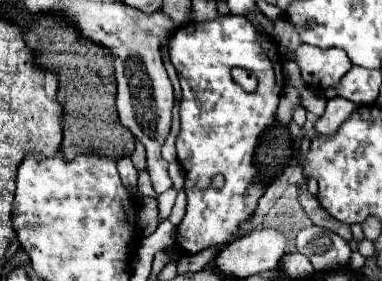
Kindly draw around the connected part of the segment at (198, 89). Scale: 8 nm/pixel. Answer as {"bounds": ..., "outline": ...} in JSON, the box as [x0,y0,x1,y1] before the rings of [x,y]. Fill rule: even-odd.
{"bounds":[169,17,285,253],"outline":[[[217,17],[207,23],[189,23],[181,27],[169,39],[169,57],[173,67],[177,69],[181,81],[181,133],[177,137],[177,159],[185,171],[185,193],[187,193],[187,213],[177,227],[177,243],[187,253],[199,253],[211,245],[221,245],[237,233],[239,223],[251,217],[257,207],[259,197],[265,189],[255,181],[253,167],[253,151],[257,139],[265,127],[269,127],[275,119],[275,111],[281,99],[281,91],[285,87],[285,77],[281,69],[281,57],[277,51],[277,43],[263,35],[255,25],[245,21],[245,17]],[[233,67],[243,67],[255,73],[259,85],[253,93],[243,91],[231,77]],[[221,173],[225,177],[225,185],[215,189],[209,185],[211,177]]]}

